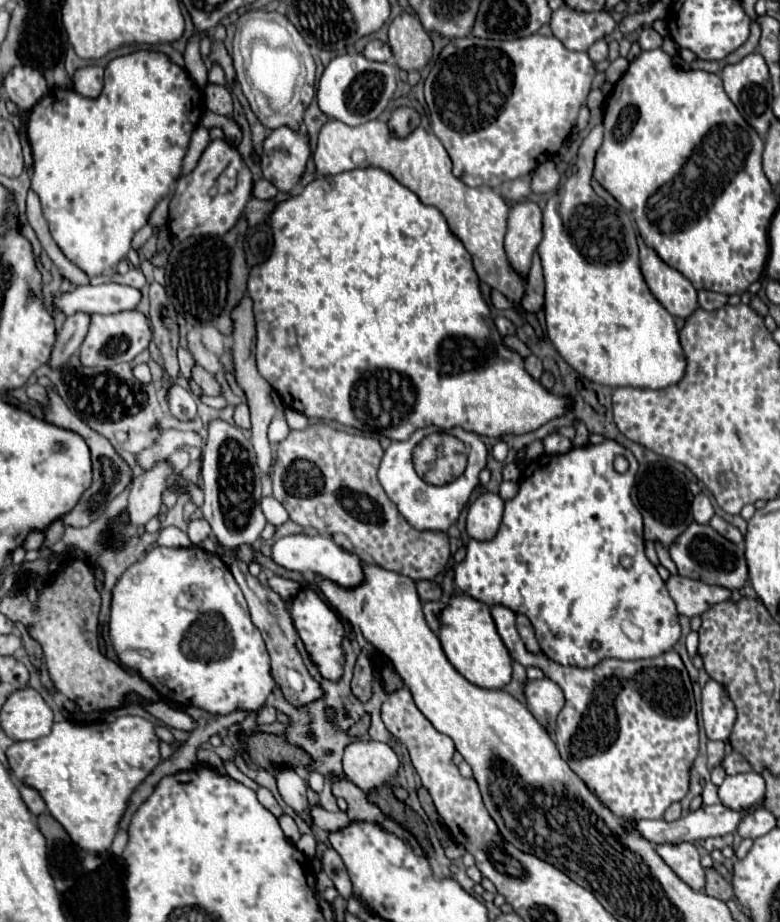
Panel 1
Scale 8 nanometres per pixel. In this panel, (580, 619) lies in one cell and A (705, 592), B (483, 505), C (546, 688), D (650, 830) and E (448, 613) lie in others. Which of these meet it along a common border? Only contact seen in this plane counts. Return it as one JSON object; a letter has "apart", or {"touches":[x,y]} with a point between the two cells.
{"A":{"touches":[671,598]},"B":{"touches":[497,528]},"C":"apart","D":"apart","E":{"touches":[472,597]}}

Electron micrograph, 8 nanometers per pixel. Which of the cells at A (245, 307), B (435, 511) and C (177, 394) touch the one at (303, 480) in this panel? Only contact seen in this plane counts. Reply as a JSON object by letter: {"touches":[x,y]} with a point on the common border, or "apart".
{"A":{"touches":[271,462]},"B":{"touches":[396,505]},"C":"apart"}

